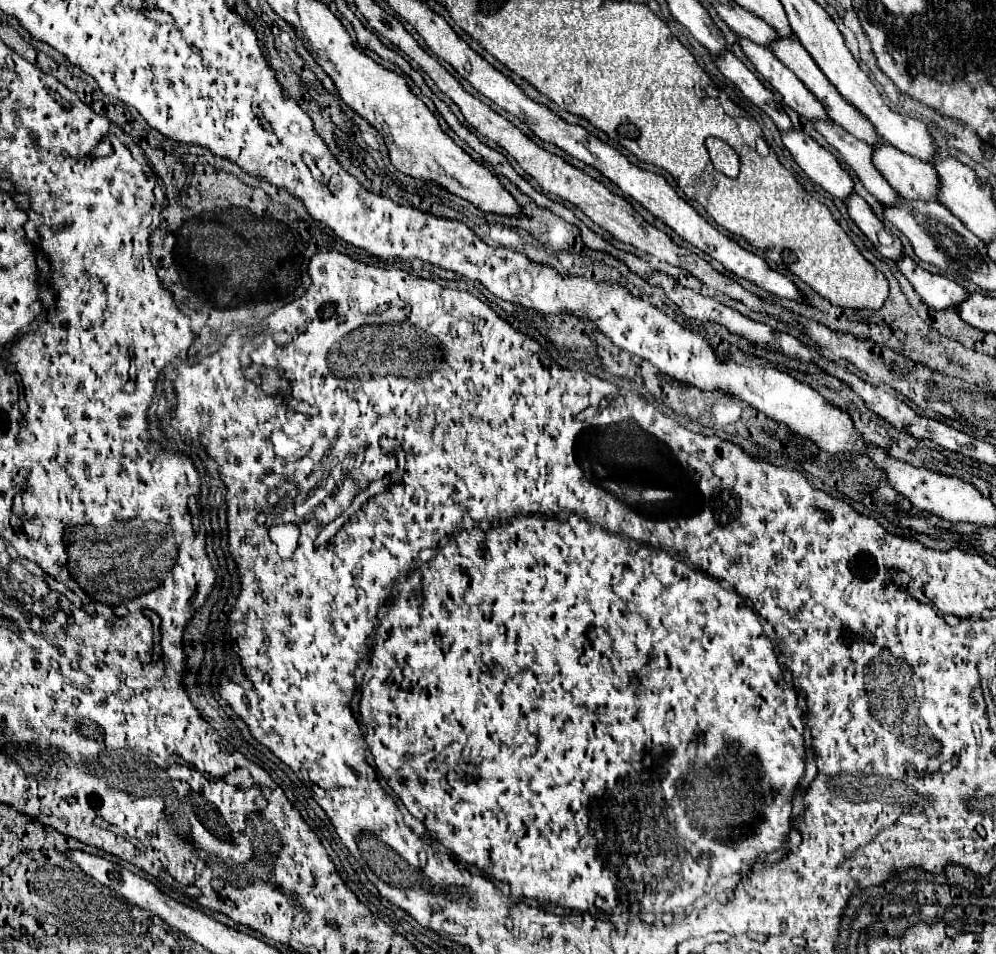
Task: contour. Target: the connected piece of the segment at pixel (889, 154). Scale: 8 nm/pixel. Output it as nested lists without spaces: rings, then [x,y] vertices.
[[[881,139],[877,147],[873,147],[873,165],[899,195],[907,199],[937,201],[939,179],[929,163],[905,155]]]

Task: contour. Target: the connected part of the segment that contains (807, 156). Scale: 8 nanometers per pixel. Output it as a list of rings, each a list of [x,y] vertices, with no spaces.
[[[791,127],[789,131],[779,131],[779,133],[781,133],[783,145],[791,151],[791,155],[799,163],[799,167],[817,185],[821,185],[825,191],[829,191],[833,197],[845,201],[845,195],[849,195],[853,191],[853,181],[841,169],[839,161],[833,157],[833,153],[823,149],[801,129]]]

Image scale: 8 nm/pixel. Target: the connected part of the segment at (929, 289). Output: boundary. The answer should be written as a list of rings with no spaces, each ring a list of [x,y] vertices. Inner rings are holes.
[[[907,255],[897,259],[897,269],[909,279],[919,297],[933,309],[955,309],[967,297],[967,291],[959,283],[921,269]]]

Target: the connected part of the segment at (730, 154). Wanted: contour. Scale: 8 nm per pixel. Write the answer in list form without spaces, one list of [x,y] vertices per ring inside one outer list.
[[[715,137],[707,139],[705,141],[705,147],[709,151],[709,157],[711,157],[713,167],[719,173],[723,173],[727,177],[737,177],[737,173],[739,173],[739,157],[733,151],[733,147],[729,147],[725,141],[715,139]]]

